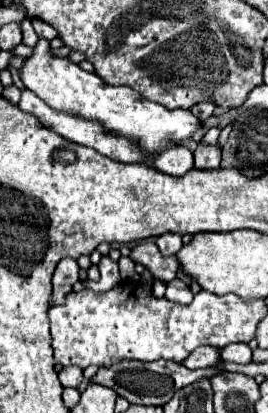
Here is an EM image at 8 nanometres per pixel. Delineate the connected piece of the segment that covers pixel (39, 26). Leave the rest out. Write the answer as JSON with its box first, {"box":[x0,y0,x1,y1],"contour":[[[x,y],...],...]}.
{"box":[32,18,58,40],"contour":[[[34,18],[34,20],[32,20],[32,26],[34,26],[36,34],[38,34],[38,36],[42,36],[42,38],[46,38],[46,40],[52,40],[52,38],[56,38],[56,36],[58,36],[58,32],[56,32],[50,24],[42,22],[40,18]]]}

